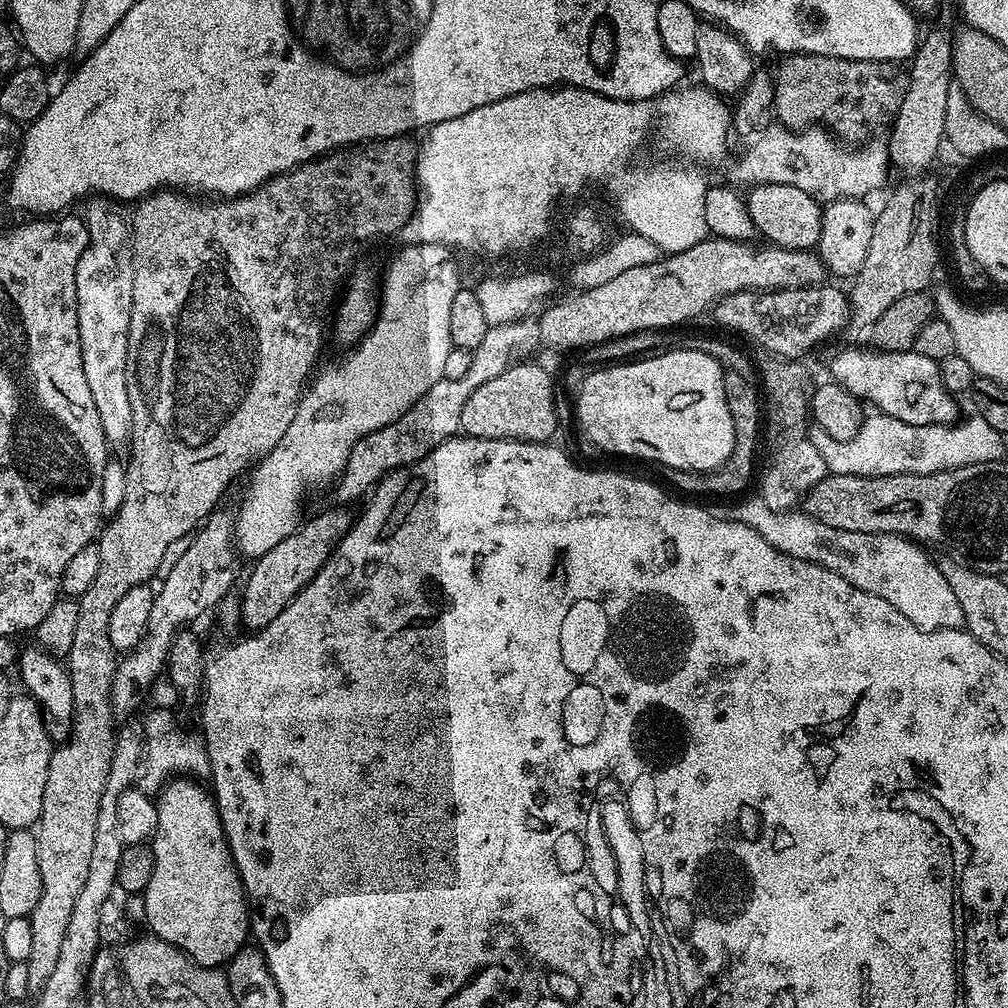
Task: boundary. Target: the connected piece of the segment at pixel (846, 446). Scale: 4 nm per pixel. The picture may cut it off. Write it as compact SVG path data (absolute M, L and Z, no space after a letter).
M868 414L850 442L838 442L838 438L830 438L826 430L815 426L807 429L806 439L818 446L818 454L822 454L822 462L826 462L831 475L928 475L967 464L992 464L995 460L1005 459L1005 433L994 430L994 426L978 414L963 420L955 424L910 426L906 422L898 422L898 418Z

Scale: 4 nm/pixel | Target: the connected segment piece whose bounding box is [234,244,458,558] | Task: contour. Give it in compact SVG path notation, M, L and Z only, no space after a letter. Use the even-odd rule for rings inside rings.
M409 244L401 249L384 272L384 284L382 280L378 292L378 311L371 329L360 337L345 360L336 360L315 373L316 381L314 376L300 397L294 422L290 422L286 434L282 434L278 443L251 469L252 481L244 492L244 501L236 516L234 512L234 543L241 557L258 558L266 554L266 550L274 550L274 546L298 526L304 495L319 484L331 485L346 466L350 450L354 450L359 440L406 414L406 410L442 378L442 365L452 349L450 305L454 303L454 294L458 294L458 272L447 264L441 247Z

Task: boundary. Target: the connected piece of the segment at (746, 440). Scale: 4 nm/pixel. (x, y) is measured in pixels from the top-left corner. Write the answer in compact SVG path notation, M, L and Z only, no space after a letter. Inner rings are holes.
M727 371L724 375L724 385L728 390L728 405L731 416L735 420L735 449L730 459L714 473L678 471L667 469L667 478L680 490L690 494L736 494L748 484L754 470L754 458L758 444L758 428L762 426L762 402L757 388L752 380L744 375Z

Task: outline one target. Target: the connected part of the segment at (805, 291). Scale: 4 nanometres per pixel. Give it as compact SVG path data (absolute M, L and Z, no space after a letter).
M828 282L821 283L819 286L813 286L810 288L776 288L773 292L735 292L729 296L723 296L722 299L717 300L714 305L714 313L716 312L716 320L724 328L737 328L744 336L749 336L750 339L754 340L757 345L772 350L774 354L784 355L788 359L800 360L804 358L808 351L811 350L815 344L820 344L823 340L828 339L834 335L835 332L844 332L848 327L849 319L852 315L852 306L850 303L850 296L847 291L844 292L840 288L831 288Z

